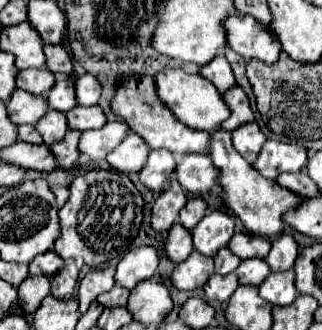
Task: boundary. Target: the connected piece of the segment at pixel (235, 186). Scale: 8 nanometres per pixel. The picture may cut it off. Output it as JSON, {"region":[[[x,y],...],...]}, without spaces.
{"region":[[[219,129],[211,133],[211,159],[213,165],[221,171],[219,183],[225,189],[225,205],[243,221],[245,229],[253,235],[271,237],[277,233],[283,233],[287,223],[283,223],[283,213],[299,207],[299,201],[305,201],[303,197],[295,195],[293,191],[287,191],[285,187],[279,187],[277,181],[263,179],[259,171],[255,171],[239,151],[235,151],[231,143],[231,133]]]}

